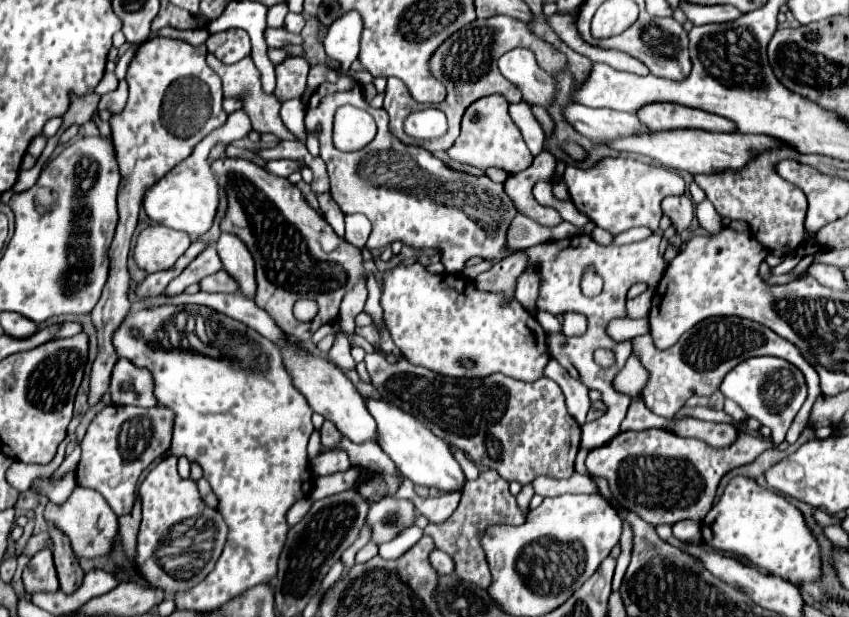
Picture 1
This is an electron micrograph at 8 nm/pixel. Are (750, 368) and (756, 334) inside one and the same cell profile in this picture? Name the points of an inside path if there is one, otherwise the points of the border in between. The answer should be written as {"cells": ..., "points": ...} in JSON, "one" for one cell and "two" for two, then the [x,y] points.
{"cells":"two","points":[[720,389],[725,375],[739,365],[739,363],[751,357],[773,356],[786,359],[789,363],[796,365],[805,376]]}

